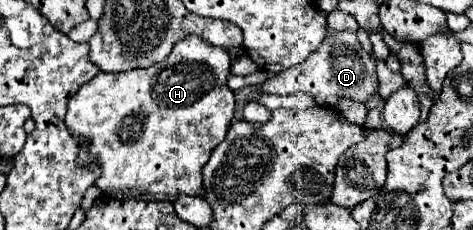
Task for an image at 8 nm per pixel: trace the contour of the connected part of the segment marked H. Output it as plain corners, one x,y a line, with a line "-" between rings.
185,36
185,40
179,40
161,64
119,74
99,72
89,84
77,90
65,114
65,124
71,134
91,138
91,150
81,150
77,162
89,164
89,158
101,162
101,178
95,186
109,198
171,202
177,194
199,196
203,190
201,170
213,148
223,142
235,110
235,98
227,86
229,72
231,56
227,48
209,46
205,40
199,40
199,36

